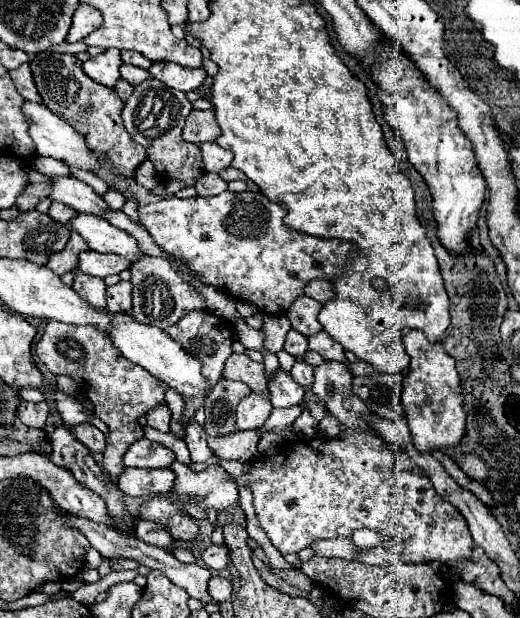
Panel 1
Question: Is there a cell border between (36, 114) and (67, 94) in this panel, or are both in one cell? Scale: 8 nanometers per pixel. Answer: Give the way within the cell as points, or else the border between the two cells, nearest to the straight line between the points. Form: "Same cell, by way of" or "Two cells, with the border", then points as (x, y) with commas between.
Two cells, with the border (43, 104), (54, 112), (56, 116), (68, 122), (76, 132), (84, 136), (92, 152), (99, 155)

